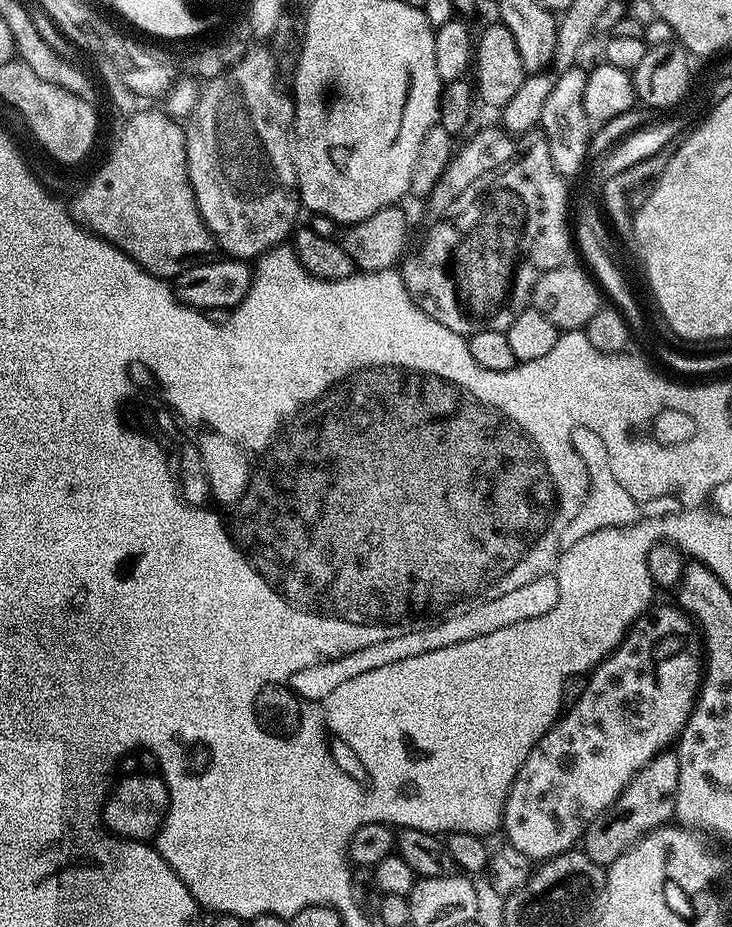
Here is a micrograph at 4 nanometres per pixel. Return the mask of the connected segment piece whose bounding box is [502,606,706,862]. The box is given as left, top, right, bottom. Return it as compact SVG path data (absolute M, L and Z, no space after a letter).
M679 606L672 608L653 607L651 611L640 617L635 624L628 630L628 635L616 648L611 656L607 657L591 673L588 685L584 688L584 697L573 706L572 709L565 711L559 717L557 723L552 725L547 734L532 748L531 754L526 758L524 765L520 767L520 773L516 775L516 780L512 788L508 791L508 801L504 807L504 818L502 821L502 832L508 835L508 840L524 856L529 856L535 862L551 860L553 856L559 856L560 853L569 851L572 844L581 839L584 831L588 829L592 819L600 816L605 809L609 808L613 801L618 799L624 792L625 786L660 752L665 751L671 744L670 740L675 741L684 730L686 722L689 720L695 706L696 699L700 693L700 686L703 683L703 665L706 660L705 653L702 651L702 636L698 631L697 625L691 616Z

